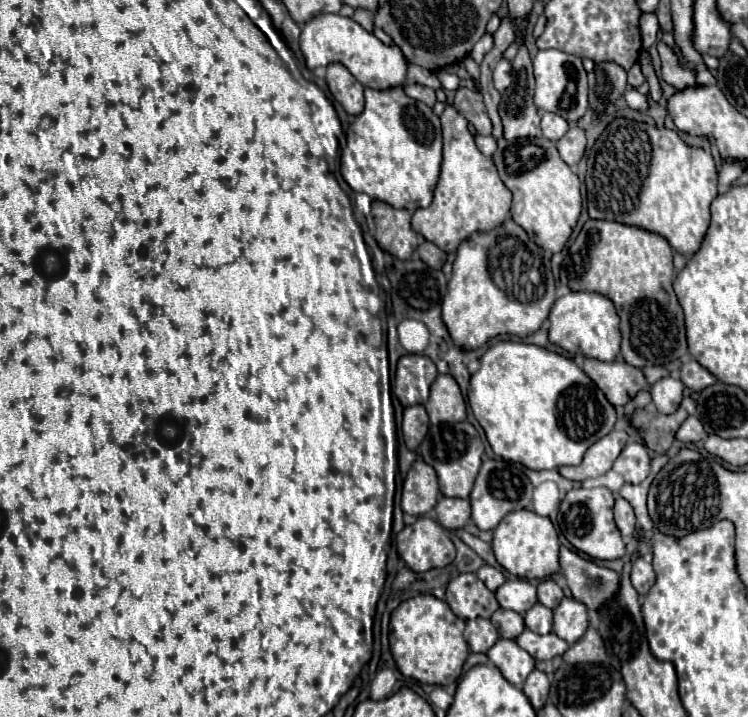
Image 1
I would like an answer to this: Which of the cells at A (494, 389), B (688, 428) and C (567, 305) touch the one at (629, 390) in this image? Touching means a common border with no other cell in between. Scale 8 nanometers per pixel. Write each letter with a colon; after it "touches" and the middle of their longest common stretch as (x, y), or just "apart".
A: touches (597, 386)
B: apart
C: touches (600, 360)

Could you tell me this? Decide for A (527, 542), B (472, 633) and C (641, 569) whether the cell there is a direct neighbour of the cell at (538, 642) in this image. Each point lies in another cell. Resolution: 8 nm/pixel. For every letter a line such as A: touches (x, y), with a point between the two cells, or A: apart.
A: apart
B: apart
C: apart

